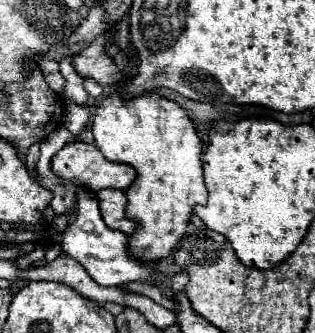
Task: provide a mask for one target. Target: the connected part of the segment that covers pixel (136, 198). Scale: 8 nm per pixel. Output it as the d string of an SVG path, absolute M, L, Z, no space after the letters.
M123 82L117 84L111 96L105 98L95 108L91 130L95 136L95 146L101 150L101 154L107 160L129 164L137 172L135 182L125 190L125 196L127 196L125 218L139 224L137 230L129 236L129 254L143 264L155 264L161 258L169 256L171 250L179 244L179 240L187 234L187 224L193 216L193 206L207 202L207 190L205 190L203 166L201 166L203 144L195 130L195 124L177 102L165 100L163 96L155 92L149 92L149 94L143 94L141 98L133 98L125 102L117 92L121 86Z

